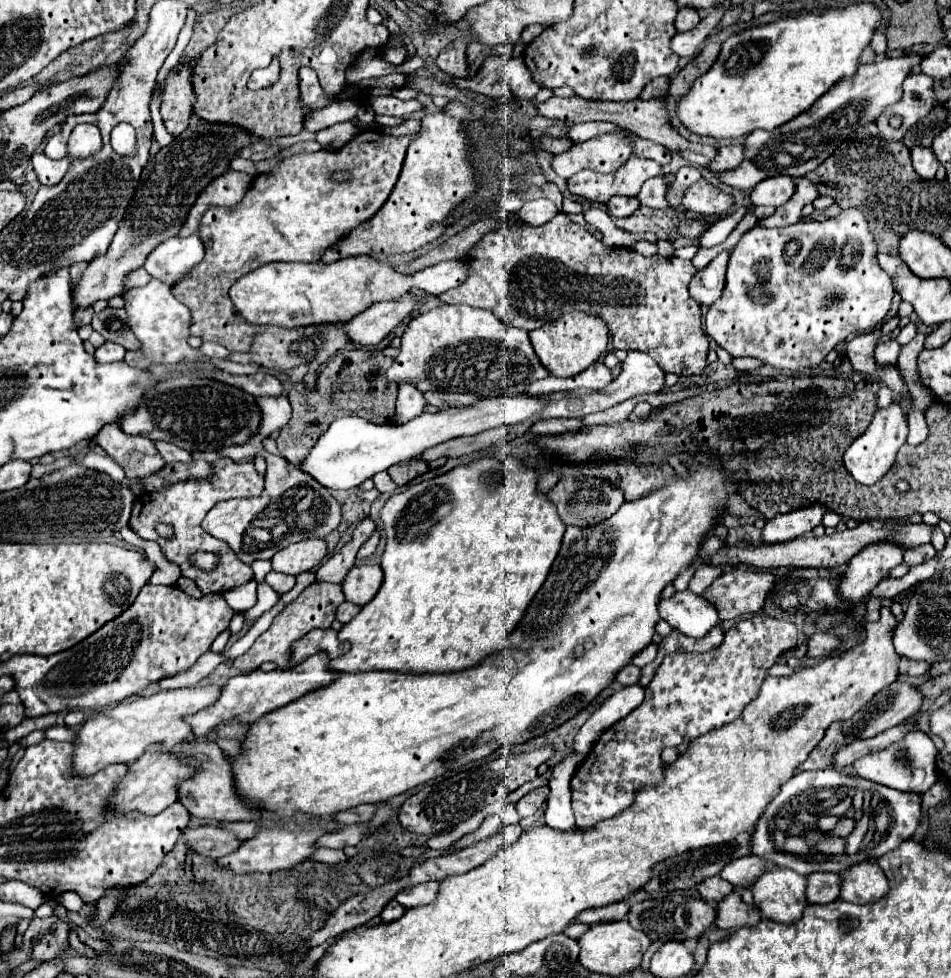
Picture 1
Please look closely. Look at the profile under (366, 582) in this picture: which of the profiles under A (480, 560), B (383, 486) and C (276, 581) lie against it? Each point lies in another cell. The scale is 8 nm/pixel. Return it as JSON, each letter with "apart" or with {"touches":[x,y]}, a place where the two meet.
{"A":{"touches":[379,587]},"B":"apart","C":"apart"}

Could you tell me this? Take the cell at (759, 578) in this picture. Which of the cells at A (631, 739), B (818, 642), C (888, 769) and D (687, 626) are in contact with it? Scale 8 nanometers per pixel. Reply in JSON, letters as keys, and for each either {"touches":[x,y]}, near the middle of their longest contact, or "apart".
{"A":{"touches":[749,613]},"B":"apart","C":"apart","D":{"touches":[714,606]}}

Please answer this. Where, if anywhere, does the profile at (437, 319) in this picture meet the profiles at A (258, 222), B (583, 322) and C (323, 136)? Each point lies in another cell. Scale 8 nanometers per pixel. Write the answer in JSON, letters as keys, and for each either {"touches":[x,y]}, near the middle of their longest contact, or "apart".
{"A":"apart","B":{"touches":[537,355]},"C":"apart"}

